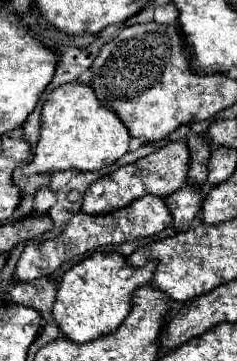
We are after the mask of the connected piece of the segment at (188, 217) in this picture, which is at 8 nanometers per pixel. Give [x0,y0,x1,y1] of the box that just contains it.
[165,185,203,231]

